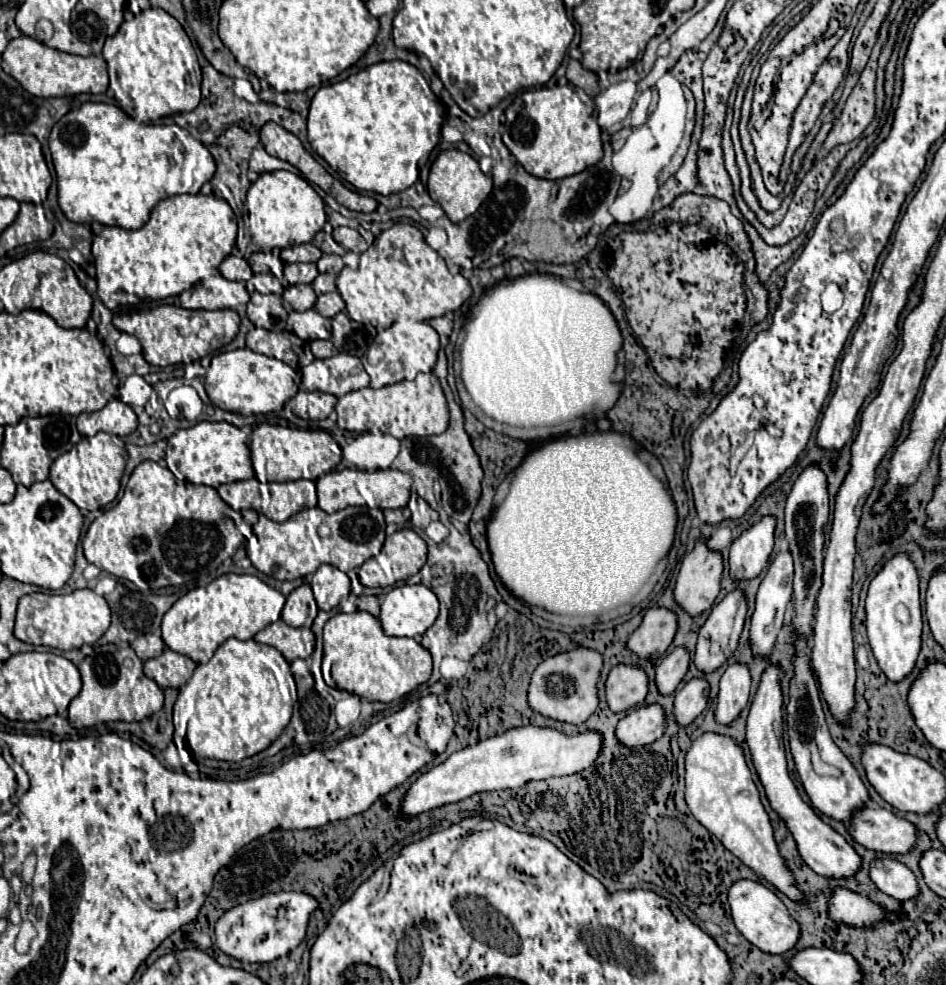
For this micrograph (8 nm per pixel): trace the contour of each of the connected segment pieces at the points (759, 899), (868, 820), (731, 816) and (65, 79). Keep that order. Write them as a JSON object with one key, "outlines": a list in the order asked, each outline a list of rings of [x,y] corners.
{"outlines":[[[[743,879],[733,883],[733,887],[729,889],[729,905],[733,923],[739,929],[739,933],[765,953],[783,955],[789,949],[793,949],[801,937],[799,923],[793,917],[789,917],[787,907],[781,903],[781,899],[771,889],[757,881]]],[[[865,807],[851,819],[853,839],[877,853],[905,855],[917,845],[917,827],[883,807]]],[[[703,733],[689,747],[685,769],[685,801],[695,819],[707,827],[725,849],[737,855],[741,863],[753,869],[777,891],[787,895],[791,901],[805,901],[805,893],[795,885],[795,875],[777,849],[769,815],[761,805],[759,789],[753,783],[741,745],[721,733]]],[[[21,35],[9,41],[7,49],[3,51],[3,71],[15,77],[25,91],[37,97],[63,97],[63,95],[79,95],[79,93],[105,93],[109,87],[107,79],[107,63],[101,57],[79,57],[55,51],[45,47],[43,43]]]]}

